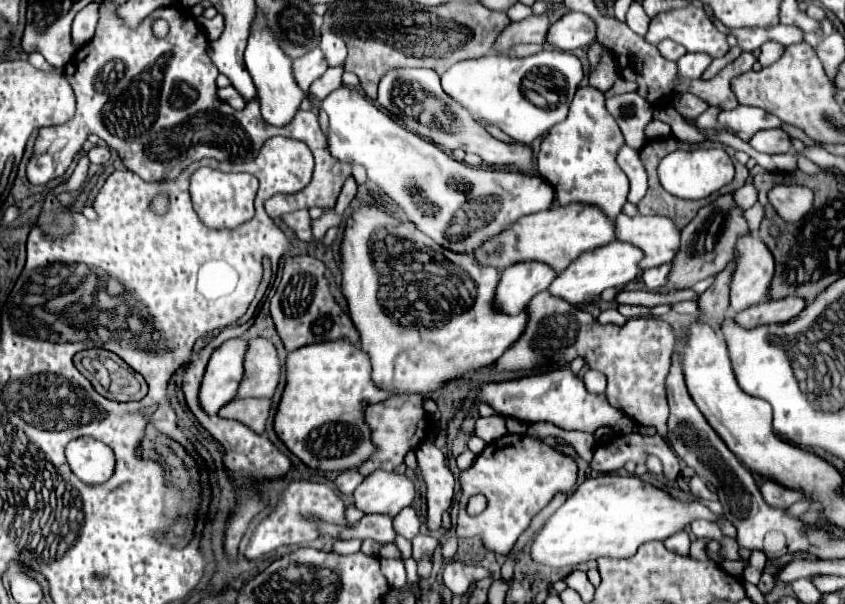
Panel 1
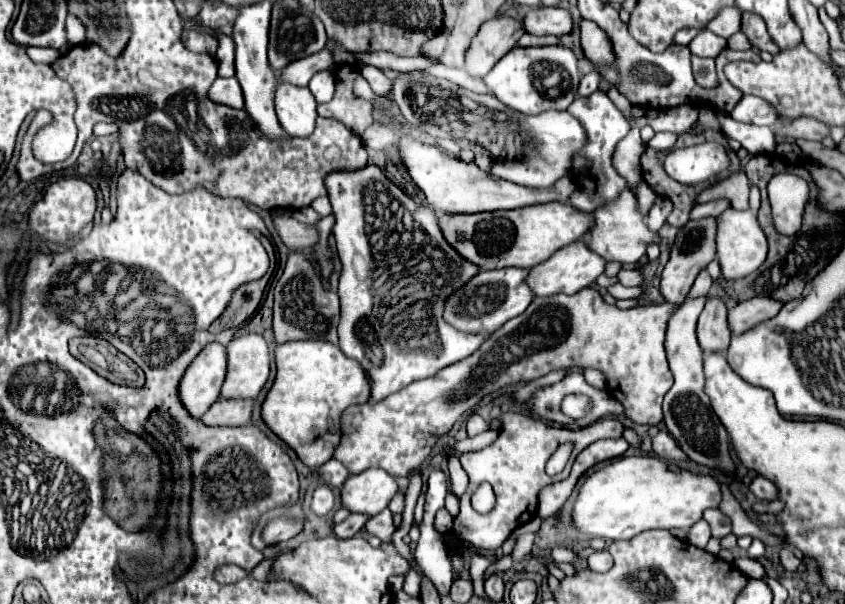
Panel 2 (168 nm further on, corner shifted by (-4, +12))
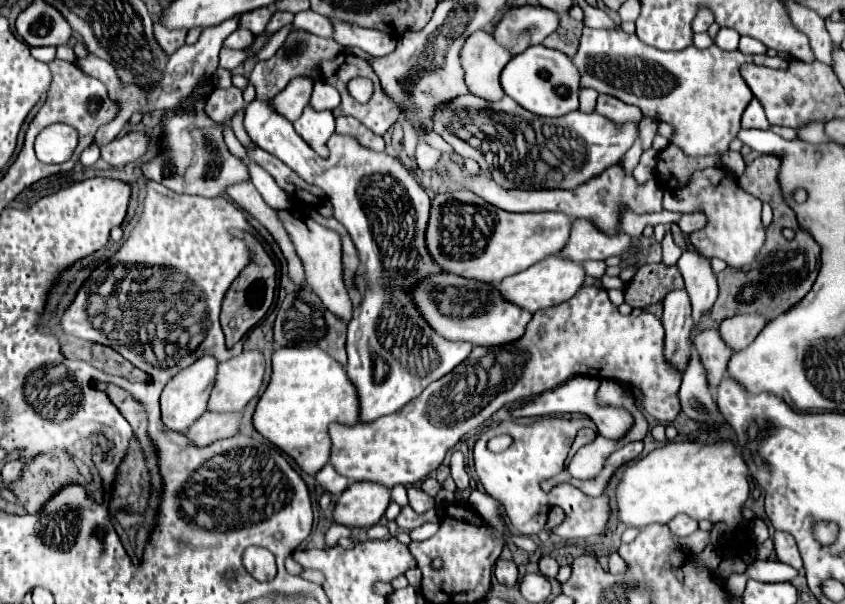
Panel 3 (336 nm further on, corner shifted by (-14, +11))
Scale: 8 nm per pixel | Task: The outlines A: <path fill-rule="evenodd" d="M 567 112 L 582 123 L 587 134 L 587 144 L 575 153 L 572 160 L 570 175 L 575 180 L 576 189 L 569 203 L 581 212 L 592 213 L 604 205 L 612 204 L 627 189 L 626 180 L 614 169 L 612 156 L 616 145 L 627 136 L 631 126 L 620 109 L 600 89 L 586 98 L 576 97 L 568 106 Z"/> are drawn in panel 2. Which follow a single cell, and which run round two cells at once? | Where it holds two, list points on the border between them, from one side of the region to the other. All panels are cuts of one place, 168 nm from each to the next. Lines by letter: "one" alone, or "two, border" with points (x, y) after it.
A: one

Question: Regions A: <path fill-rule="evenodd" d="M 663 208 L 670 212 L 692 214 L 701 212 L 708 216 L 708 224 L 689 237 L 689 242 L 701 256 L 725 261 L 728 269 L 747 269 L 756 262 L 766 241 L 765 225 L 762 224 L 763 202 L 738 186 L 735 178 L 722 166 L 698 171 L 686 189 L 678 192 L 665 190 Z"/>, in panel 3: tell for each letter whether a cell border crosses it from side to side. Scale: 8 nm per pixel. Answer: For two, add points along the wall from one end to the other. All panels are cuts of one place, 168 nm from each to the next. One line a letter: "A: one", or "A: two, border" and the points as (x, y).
A: one

